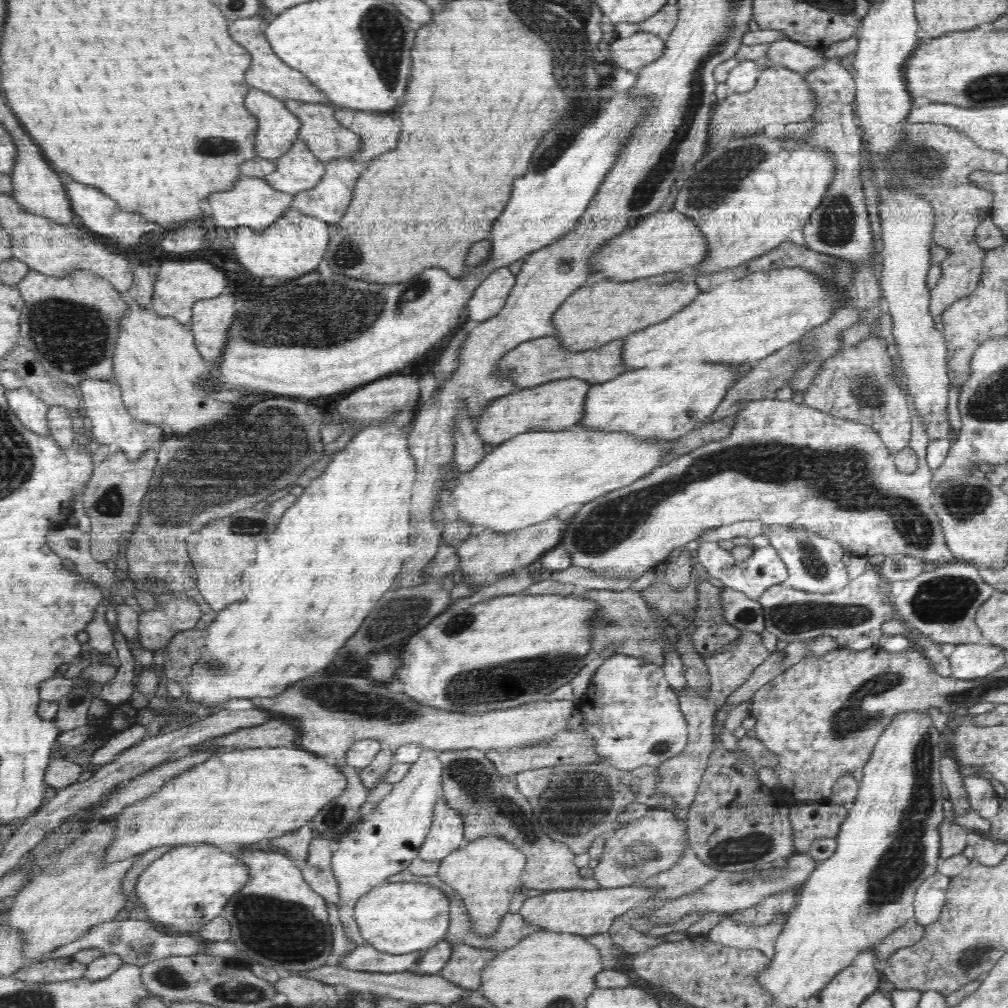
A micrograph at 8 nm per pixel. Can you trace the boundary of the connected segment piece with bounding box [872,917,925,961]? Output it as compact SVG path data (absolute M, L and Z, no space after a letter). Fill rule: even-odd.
M915 917L910 918L906 924L896 928L890 936L884 938L878 945L873 946L873 954L883 961L890 959L900 948L912 946L918 942L925 933L925 925L918 924Z

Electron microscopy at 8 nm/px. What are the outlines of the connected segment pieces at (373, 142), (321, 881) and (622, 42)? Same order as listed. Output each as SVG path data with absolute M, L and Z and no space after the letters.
M336 108L336 120L361 136L361 149L351 156L352 161L368 163L373 158L394 150L402 122L389 112L360 111Z
M313 835L305 861L297 863L304 880L326 902L339 903L338 881L332 872L330 839Z
M639 31L626 38L615 37L610 41L610 63L635 73L662 54L664 43L665 40L651 32Z

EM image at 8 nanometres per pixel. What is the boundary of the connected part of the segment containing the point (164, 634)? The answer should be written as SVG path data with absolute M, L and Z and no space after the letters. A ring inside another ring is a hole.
M156 595L156 599L159 607L139 616L138 640L132 640L128 646L142 645L159 655L174 634L194 628L203 614L189 597Z

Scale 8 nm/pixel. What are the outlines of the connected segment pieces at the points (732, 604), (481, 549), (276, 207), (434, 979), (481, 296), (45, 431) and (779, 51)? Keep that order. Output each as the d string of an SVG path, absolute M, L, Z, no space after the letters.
M721 588L722 608L725 621L741 631L760 633L765 629L762 605L748 598L743 592Z
M550 518L550 520L539 522L535 525L510 532L494 532L493 530L480 529L476 534L470 535L457 548L459 567L466 574L478 572L515 572L519 568L525 568L541 557L547 550L560 544L563 530L566 528L568 520Z
M240 174L239 181L227 191L216 191L208 195L212 220L218 227L227 230L240 227L252 228L255 232L264 232L272 226L288 208L294 196L272 188L264 178L249 177Z
M326 965L314 970L300 972L290 972L289 974L299 974L304 978L319 980L324 984L336 985L344 984L351 994L374 993L378 996L388 996L396 1000L403 1001L409 1005L419 1006L424 1003L435 1002L442 1005L452 1004L459 998L465 997L469 991L452 982L448 982L443 976L437 974L414 974L411 971L400 971L395 973L371 973L348 970L339 965Z
M508 267L497 269L476 288L467 301L467 312L464 318L482 322L496 316L504 308L511 288L515 285L516 276Z
M28 387L4 390L10 409L21 420L25 430L35 432L40 436L51 436L48 427L48 402L38 398Z
M786 38L767 43L765 46L765 57L770 62L802 74L821 65L826 58L824 52Z

